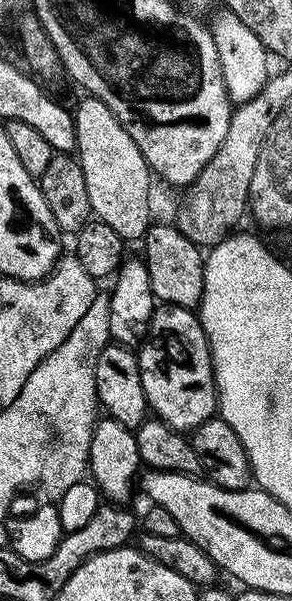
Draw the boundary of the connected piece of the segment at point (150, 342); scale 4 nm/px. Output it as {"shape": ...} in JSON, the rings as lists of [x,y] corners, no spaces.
{"shape":[[[168,302],[156,305],[147,329],[147,339],[138,347],[137,353],[141,388],[145,388],[147,404],[154,417],[160,418],[175,430],[184,432],[193,432],[198,426],[205,424],[205,420],[216,417],[219,392],[215,388],[215,365],[211,362],[211,349],[207,343],[205,328],[199,323],[199,315],[195,310]]]}

